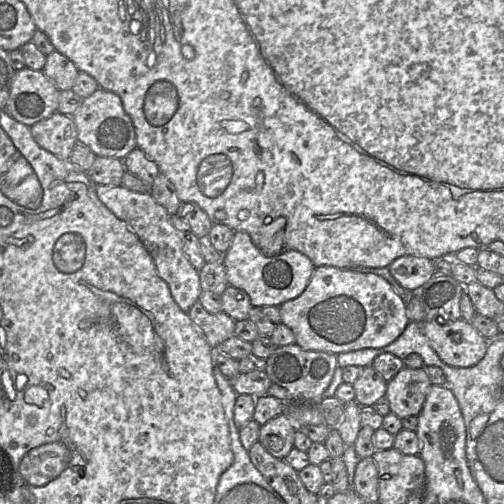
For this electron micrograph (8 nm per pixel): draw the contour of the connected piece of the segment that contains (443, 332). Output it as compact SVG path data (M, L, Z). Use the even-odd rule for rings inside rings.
M463 319L440 324L437 321L422 322L424 333L434 351L447 365L471 367L486 354L486 340L471 322Z

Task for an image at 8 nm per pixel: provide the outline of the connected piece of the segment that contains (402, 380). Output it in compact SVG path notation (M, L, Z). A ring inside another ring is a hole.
M403 367L387 382L390 412L400 419L418 416L432 383L425 368Z

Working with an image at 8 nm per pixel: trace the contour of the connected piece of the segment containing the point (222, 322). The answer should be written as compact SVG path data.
M197 301L187 314L202 331L212 348L234 336L236 321L224 312L212 314Z

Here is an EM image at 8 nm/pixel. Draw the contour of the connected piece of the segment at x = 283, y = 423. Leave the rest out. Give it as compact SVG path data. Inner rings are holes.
M285 413L261 426L258 441L273 457L284 459L294 448L295 422Z

